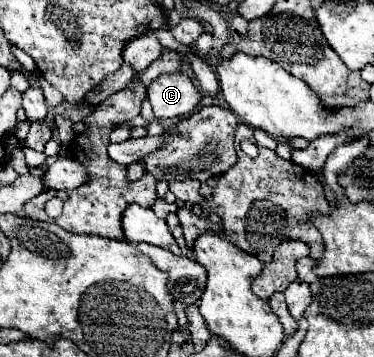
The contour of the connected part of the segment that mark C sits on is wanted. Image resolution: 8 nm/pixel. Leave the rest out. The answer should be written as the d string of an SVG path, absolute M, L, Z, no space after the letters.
M163 73L147 87L147 99L157 119L181 119L199 105L201 93L189 75Z

